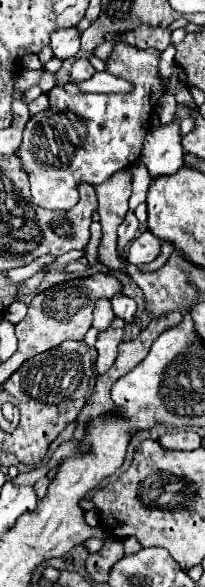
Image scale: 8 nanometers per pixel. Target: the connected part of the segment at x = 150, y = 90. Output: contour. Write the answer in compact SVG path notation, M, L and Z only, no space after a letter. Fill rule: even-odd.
M119 41L109 59L105 61L107 73L125 79L131 83L131 91L127 93L79 93L69 95L61 87L49 91L49 109L33 115L23 133L23 143L17 155L21 157L27 173L31 175L31 195L33 203L45 209L71 209L79 201L77 183L85 181L91 185L103 183L113 173L127 169L129 165L139 161L143 139L149 131L149 121L155 111L155 103L165 93L163 79L159 77L159 61L161 53L157 49L137 49L125 41Z

